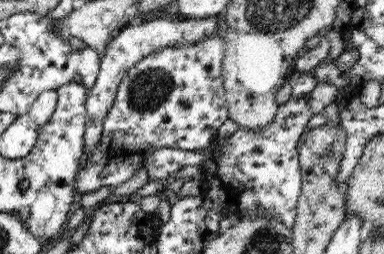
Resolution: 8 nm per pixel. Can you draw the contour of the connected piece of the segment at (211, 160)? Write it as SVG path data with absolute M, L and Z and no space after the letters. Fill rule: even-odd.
M304 95L290 98L280 106L275 119L266 127L239 127L228 136L216 136L204 149L154 150L145 161L150 181L166 179L184 165L196 165L202 174L202 196L220 207L222 217L231 217L235 222L244 218L270 218L282 222L291 231L297 218L297 203L303 187L298 146L312 117Z

